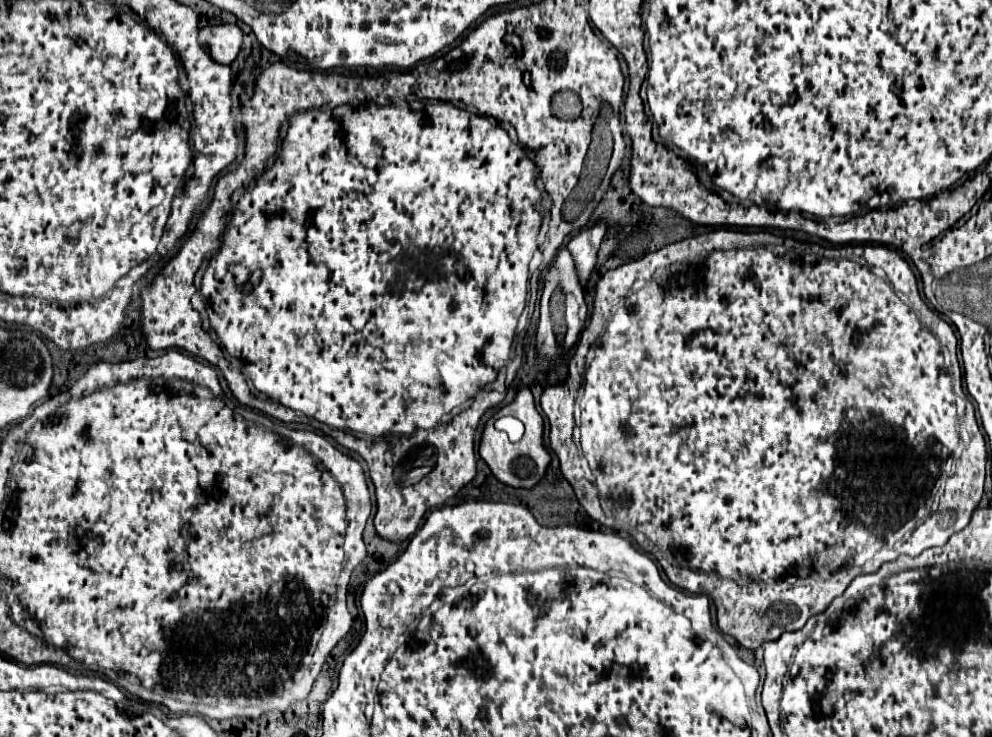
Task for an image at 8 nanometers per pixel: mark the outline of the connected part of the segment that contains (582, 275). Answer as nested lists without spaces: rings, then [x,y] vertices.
[[[598,222],[596,226],[580,230],[566,246],[568,252],[574,258],[578,280],[580,280],[582,288],[586,288],[586,284],[590,280],[590,274],[592,274],[592,270],[596,266],[596,254],[598,254],[604,232],[606,232],[606,226],[602,222]]]

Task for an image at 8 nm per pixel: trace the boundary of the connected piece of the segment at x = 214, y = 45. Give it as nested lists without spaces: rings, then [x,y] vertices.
[[[236,24],[206,26],[198,34],[198,42],[220,64],[232,64],[242,46],[242,30]]]

